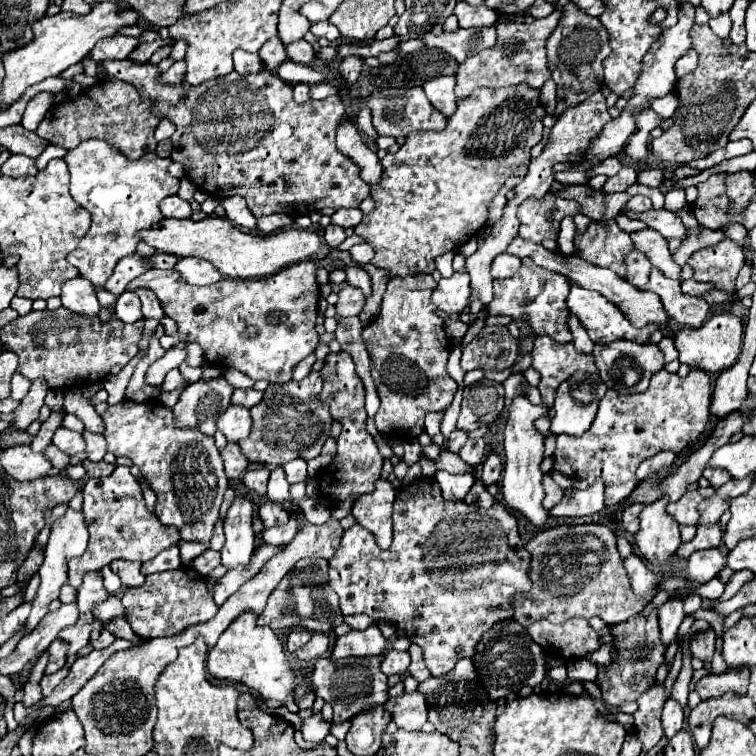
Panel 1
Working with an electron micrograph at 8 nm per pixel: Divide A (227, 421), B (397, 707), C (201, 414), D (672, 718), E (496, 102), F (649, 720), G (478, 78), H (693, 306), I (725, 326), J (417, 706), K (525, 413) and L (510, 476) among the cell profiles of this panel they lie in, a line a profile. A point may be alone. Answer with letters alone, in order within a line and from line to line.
A
B J
C
D
E
F
G
H
I
K L

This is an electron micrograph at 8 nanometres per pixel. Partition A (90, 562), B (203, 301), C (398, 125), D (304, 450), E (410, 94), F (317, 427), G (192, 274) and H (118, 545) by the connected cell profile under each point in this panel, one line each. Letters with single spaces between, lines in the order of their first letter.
A H
B
C E
D F
G

